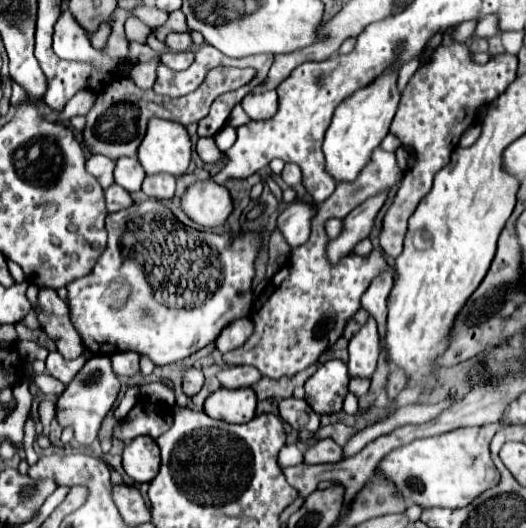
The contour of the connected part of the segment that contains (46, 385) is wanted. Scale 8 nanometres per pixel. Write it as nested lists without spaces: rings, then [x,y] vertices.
[[[41,374],[36,378],[36,386],[50,398],[50,396],[60,396],[62,394],[62,388],[66,388],[62,382],[58,382],[57,379],[49,374]]]

